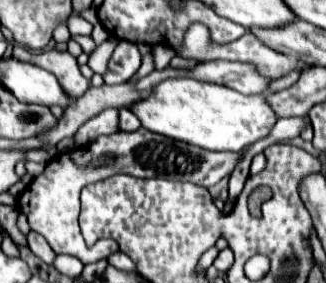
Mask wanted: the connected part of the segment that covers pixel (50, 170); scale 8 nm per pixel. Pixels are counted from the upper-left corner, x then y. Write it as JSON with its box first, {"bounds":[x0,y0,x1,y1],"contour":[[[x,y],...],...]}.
{"bounds":[19,127,243,263],"contour":[[[139,127],[133,133],[117,131],[111,135],[101,135],[99,139],[73,149],[59,153],[57,159],[51,159],[45,171],[35,177],[25,193],[19,197],[19,207],[29,217],[33,231],[41,233],[51,249],[59,255],[73,255],[81,263],[95,263],[107,259],[111,253],[119,251],[113,239],[99,239],[93,245],[87,245],[79,229],[79,193],[85,185],[107,179],[117,173],[127,173],[141,179],[169,179],[181,183],[195,183],[205,189],[219,183],[223,177],[231,175],[235,165],[243,159],[243,151],[207,151],[183,141],[175,141]]]}

